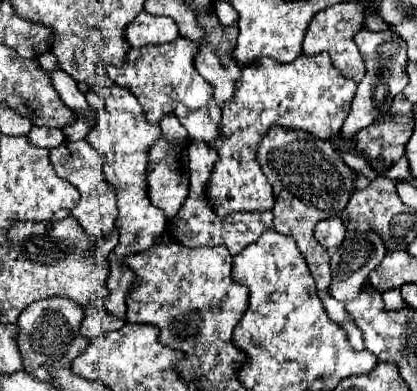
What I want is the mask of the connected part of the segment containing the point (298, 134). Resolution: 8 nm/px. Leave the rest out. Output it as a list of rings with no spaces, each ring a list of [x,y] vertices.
[[[273,126],[257,146],[257,160],[277,196],[273,210],[275,230],[295,238],[303,258],[309,264],[309,270],[313,272],[313,278],[317,282],[317,294],[321,296],[327,314],[333,316],[331,318],[333,322],[343,324],[343,328],[349,334],[351,348],[363,350],[365,346],[359,328],[347,316],[343,306],[329,296],[329,282],[331,282],[329,254],[327,248],[321,248],[321,244],[313,236],[313,228],[317,222],[329,218],[331,212],[341,212],[347,206],[349,198],[355,192],[353,170],[343,162],[343,158],[333,150],[329,142],[323,142],[305,130],[291,130],[279,126]]]

